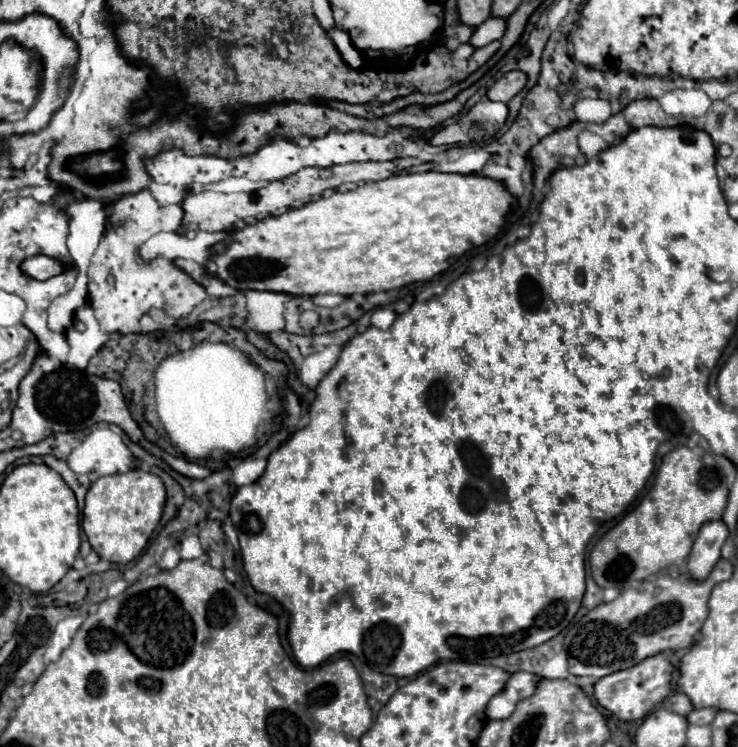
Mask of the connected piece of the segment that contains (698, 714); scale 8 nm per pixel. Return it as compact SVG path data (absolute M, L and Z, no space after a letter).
M694 709L686 719L688 719L688 723L692 723L692 725L710 725L712 723L712 719L716 717L716 713L718 713L718 709Z

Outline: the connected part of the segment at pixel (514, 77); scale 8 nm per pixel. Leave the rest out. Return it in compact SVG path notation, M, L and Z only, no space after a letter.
M510 71L510 73L502 75L502 77L488 89L488 99L508 103L514 95L518 95L518 93L524 89L526 81L528 81L528 77L526 77L522 71Z

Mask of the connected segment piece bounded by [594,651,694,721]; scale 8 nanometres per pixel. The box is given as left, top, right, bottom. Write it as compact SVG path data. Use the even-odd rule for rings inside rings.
M660 651L660 655L650 655L648 659L636 663L628 671L616 671L612 675L606 675L594 683L594 699L600 707L614 713L620 721L638 721L644 719L648 713L652 713L658 705L666 705L670 711L678 715L688 715L694 707L692 701L684 695L672 689L672 671L674 665L670 663L670 651Z

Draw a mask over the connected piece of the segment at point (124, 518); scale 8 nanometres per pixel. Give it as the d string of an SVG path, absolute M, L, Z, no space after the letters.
M140 469L124 475L106 475L94 481L86 495L82 529L92 549L106 561L124 565L134 561L148 545L166 503L166 489L158 475Z

